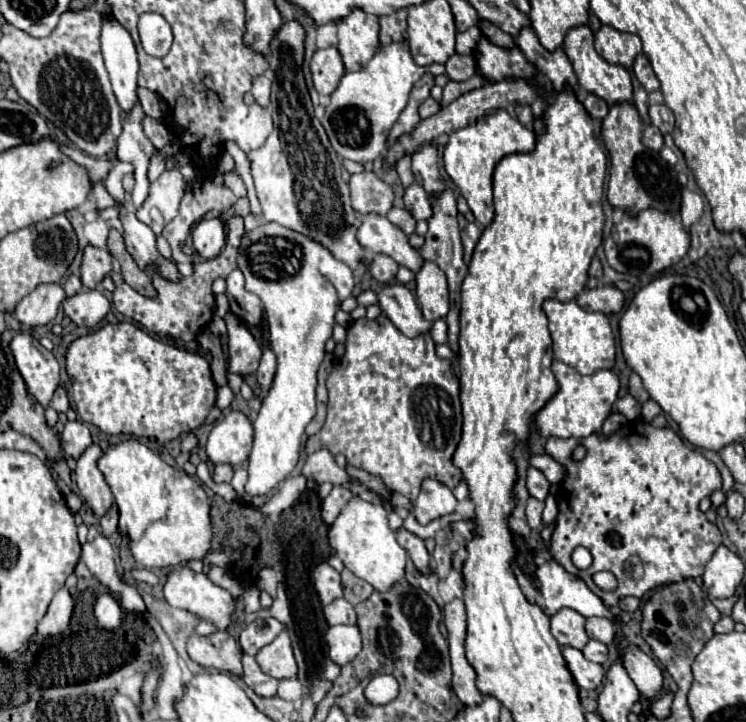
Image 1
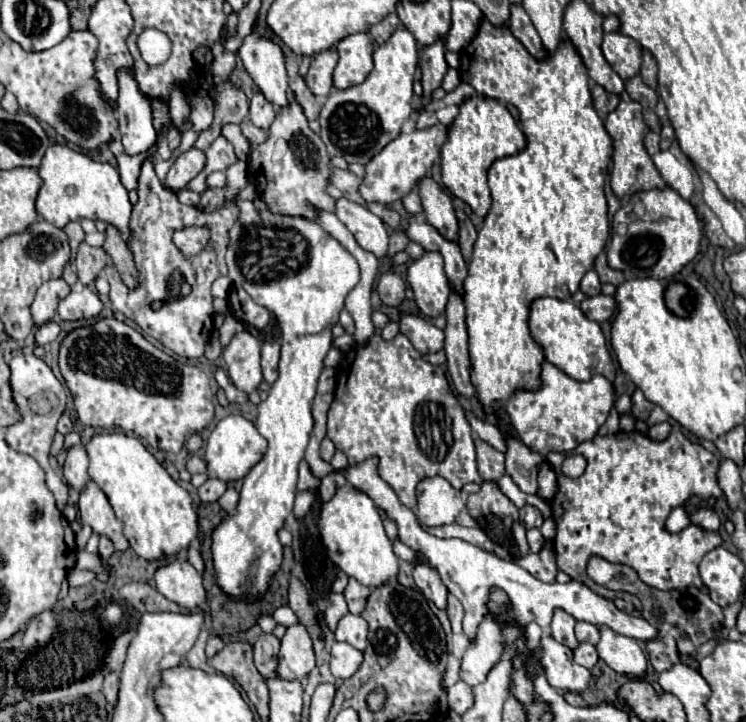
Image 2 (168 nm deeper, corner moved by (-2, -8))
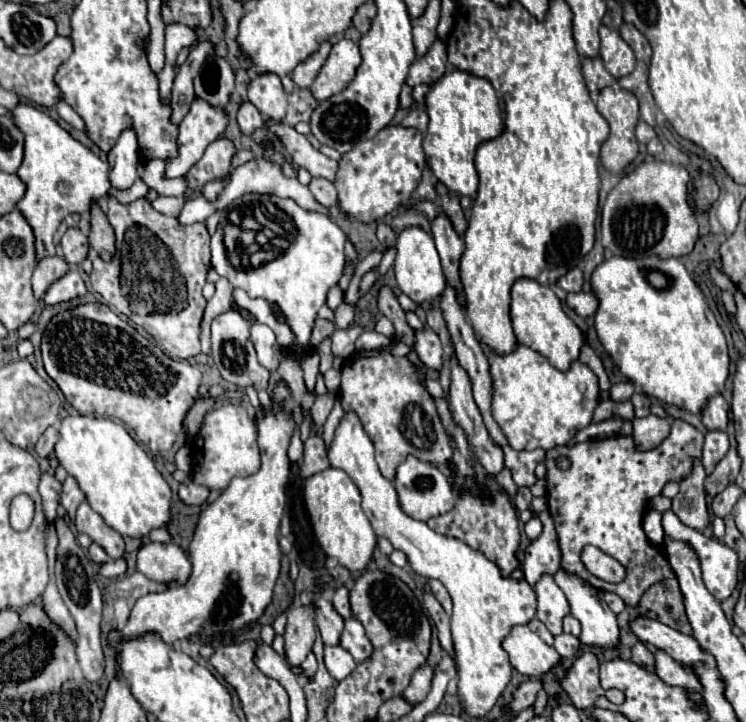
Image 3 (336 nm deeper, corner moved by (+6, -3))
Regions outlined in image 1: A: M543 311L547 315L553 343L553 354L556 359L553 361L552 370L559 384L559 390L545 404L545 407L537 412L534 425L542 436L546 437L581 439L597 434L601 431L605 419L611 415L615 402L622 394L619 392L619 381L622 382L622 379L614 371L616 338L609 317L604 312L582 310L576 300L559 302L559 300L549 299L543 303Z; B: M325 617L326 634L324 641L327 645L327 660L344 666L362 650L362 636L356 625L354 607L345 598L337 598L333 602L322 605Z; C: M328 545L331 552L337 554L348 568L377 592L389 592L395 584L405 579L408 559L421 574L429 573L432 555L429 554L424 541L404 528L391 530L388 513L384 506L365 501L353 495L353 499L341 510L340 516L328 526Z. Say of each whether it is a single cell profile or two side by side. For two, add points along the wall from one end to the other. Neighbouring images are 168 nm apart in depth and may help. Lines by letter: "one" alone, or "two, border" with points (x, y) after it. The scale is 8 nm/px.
A: two, border (556, 359), (567, 363), (583, 374), (593, 373), (601, 369), (611, 368), (613, 370)
B: two, border (355, 625), (340, 623), (328, 626)
C: two, border (395, 531), (396, 541), (407, 553), (408, 558)

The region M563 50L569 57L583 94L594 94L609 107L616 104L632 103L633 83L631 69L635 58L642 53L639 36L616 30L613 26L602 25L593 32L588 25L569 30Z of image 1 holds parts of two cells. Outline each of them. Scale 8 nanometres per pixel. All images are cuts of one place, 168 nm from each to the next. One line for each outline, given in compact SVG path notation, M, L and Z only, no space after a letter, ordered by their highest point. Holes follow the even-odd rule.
M588 25L569 30L564 40L563 50L571 61L583 94L594 94L604 100L609 107L616 106L616 104L632 103L633 74L631 74L631 70L621 65L609 64L597 54L594 47L594 32Z
M602 25L594 32L594 47L606 62L624 66L628 70L632 69L636 56L642 53L639 36L608 25Z

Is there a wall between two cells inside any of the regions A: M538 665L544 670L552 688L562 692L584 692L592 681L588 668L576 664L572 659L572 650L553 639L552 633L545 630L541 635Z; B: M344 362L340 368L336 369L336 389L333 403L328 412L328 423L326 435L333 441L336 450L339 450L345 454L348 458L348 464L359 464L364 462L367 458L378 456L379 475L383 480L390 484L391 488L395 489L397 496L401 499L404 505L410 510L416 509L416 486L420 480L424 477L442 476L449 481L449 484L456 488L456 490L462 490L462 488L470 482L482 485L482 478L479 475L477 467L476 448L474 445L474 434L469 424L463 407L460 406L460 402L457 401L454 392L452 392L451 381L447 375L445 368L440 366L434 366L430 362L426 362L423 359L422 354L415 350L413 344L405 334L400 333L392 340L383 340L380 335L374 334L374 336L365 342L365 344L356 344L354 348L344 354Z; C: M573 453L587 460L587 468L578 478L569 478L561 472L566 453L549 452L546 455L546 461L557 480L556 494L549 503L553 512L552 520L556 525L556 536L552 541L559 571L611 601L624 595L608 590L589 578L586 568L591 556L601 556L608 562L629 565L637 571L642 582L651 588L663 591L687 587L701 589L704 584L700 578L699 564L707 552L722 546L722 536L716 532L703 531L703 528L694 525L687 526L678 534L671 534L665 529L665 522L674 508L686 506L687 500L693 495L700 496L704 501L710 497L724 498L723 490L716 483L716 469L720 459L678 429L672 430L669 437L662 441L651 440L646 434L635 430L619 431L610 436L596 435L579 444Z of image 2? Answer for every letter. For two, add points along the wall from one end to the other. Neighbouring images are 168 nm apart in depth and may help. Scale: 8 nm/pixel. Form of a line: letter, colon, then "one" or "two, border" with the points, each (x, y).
A: one
B: one
C: one

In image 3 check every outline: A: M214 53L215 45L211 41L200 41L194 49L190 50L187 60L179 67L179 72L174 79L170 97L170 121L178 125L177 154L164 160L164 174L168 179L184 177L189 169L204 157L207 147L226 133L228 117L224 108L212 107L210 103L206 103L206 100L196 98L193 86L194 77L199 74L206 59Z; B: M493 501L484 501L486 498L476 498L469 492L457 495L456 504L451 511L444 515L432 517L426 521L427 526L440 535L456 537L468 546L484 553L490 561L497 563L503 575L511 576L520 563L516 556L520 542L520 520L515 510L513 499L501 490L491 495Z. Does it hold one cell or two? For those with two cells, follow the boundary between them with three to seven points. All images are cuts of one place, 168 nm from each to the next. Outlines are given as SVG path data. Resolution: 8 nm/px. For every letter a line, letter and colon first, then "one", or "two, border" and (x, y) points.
A: two, border (196, 98), (191, 103), (190, 108), (179, 125)
B: one

